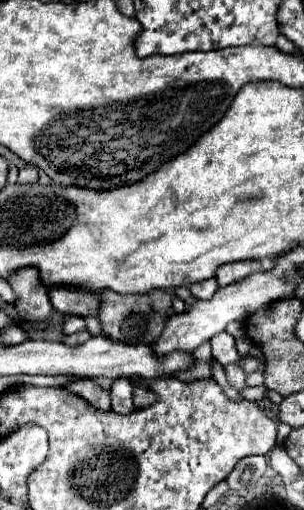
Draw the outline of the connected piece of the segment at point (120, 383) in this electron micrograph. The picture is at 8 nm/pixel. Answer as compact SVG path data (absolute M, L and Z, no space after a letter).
M117 377L113 379L113 385L109 389L111 393L111 405L115 413L131 413L133 407L133 393L131 393L131 383L127 377Z

